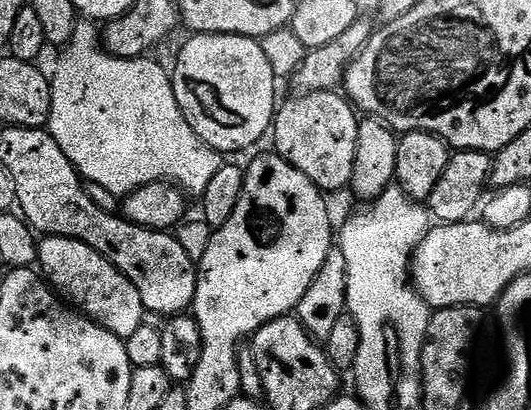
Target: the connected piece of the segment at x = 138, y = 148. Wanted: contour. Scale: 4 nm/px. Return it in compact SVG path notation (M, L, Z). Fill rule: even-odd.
M101 42L95 46L66 44L61 52L62 60L50 75L52 89L52 113L48 130L56 145L64 149L64 157L72 161L86 183L104 185L110 193L125 197L138 187L149 183L173 183L183 192L200 197L208 189L208 181L224 166L224 159L213 151L188 125L173 89L158 91L162 87L162 75L144 65L142 59L117 59L104 50Z

